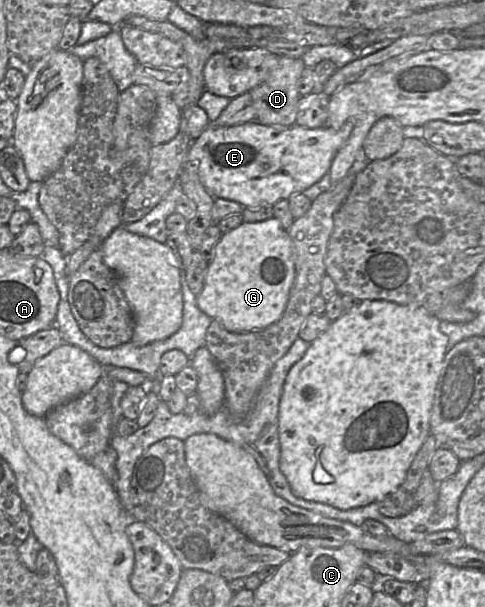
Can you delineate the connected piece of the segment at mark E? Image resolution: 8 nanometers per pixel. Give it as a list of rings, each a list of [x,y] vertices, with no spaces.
[[[251,121],[230,127],[211,123],[192,142],[187,160],[196,164],[202,184],[213,197],[236,201],[244,208],[273,206],[280,200],[288,200],[294,194],[303,193],[327,174],[333,158],[349,138],[352,129],[351,122],[346,122],[339,130],[327,126],[309,129],[296,123],[291,126],[267,126]]]

